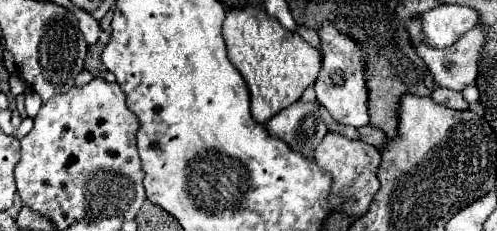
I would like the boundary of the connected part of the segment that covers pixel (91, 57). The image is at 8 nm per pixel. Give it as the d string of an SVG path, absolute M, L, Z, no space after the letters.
M97 42L95 46L89 48L87 58L85 58L85 68L87 68L93 76L97 76L97 78L103 78L105 72L107 72L105 66L103 66L103 62L101 62L101 52L103 52L103 48L105 48L105 44L103 44L103 42Z

